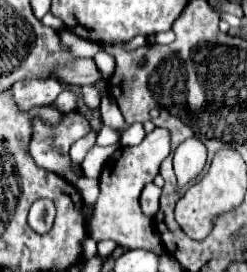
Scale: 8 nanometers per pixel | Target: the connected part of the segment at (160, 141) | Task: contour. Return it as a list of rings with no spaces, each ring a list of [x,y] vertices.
[[[155,128],[137,146],[121,148],[119,156],[109,164],[105,172],[101,172],[101,194],[99,202],[95,202],[93,206],[93,214],[89,220],[89,236],[93,240],[99,242],[111,238],[119,246],[131,250],[145,248],[145,250],[157,250],[157,254],[165,252],[165,246],[159,234],[155,232],[153,222],[141,212],[139,194],[145,188],[145,184],[153,182],[153,178],[159,174],[159,166],[169,156],[169,152],[171,152],[171,134],[165,128]]]

